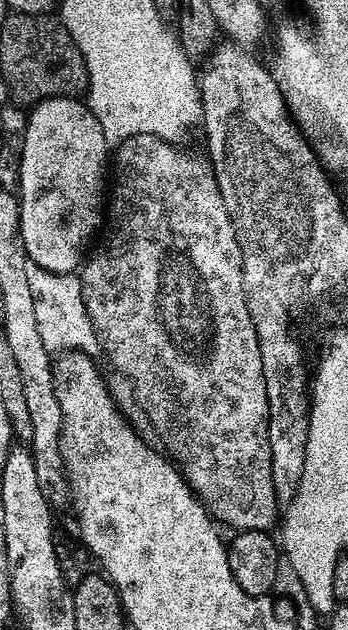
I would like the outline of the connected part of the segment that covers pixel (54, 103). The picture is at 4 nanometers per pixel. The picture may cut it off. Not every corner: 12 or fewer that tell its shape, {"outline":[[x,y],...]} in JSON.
{"outline":[[81,99],[29,109],[16,195],[33,267],[70,274],[104,224]]}

